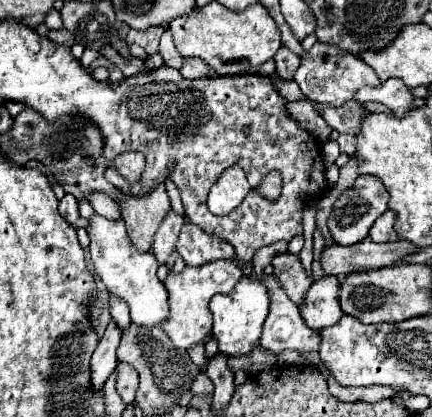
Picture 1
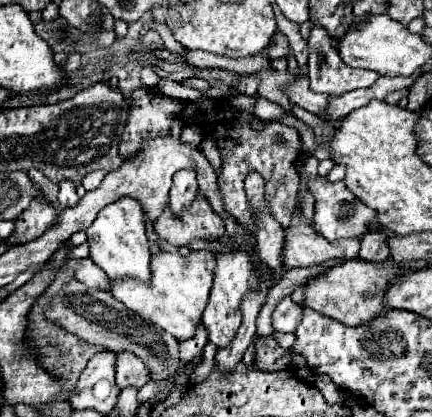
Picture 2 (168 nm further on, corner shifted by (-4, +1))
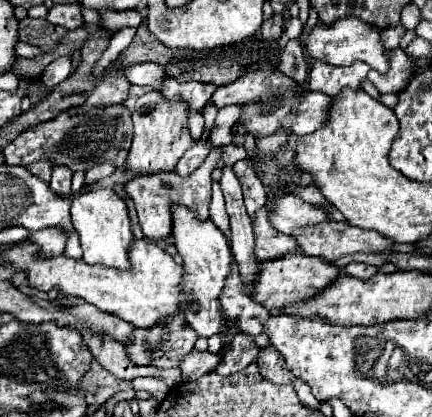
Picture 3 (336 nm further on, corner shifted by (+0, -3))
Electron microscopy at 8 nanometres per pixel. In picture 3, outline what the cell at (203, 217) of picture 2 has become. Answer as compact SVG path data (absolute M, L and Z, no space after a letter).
M222 148L212 150L212 154L204 160L204 164L194 170L194 174L186 178L178 178L176 172L162 172L162 174L146 174L138 178L130 178L124 184L126 196L134 200L136 212L138 212L138 222L146 238L150 240L162 240L170 236L172 232L172 206L174 204L184 204L190 210L196 210L200 218L208 218L208 204L210 204L210 172L216 168L218 160L222 158Z

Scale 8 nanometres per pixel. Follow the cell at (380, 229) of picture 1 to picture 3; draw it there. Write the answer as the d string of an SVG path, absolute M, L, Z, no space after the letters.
M352 262L352 264L348 264L348 266L344 268L344 272L346 272L348 276L368 280L368 278L372 278L372 276L378 272L378 268L376 268L376 266L370 266L370 264L358 264L358 262Z

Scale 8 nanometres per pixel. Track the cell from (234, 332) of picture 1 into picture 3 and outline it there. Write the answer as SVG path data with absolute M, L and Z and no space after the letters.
M174 204L172 212L174 212L172 238L174 238L174 246L176 246L178 254L182 256L182 268L186 270L186 274L182 276L182 286L178 286L180 288L180 296L178 296L180 310L184 312L186 320L190 322L190 326L196 330L198 336L210 338L224 330L218 296L220 296L220 292L224 288L224 280L230 272L232 250L230 250L224 234L220 232L220 228L210 218L200 220L198 214L194 214L186 206L178 206L178 204Z

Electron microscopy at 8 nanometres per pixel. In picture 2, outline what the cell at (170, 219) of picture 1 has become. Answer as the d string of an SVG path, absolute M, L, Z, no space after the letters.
M178 170L174 174L174 182L170 188L170 200L168 200L170 212L178 216L182 210L186 210L186 206L190 206L190 202L194 202L196 194L198 194L198 182L194 170Z

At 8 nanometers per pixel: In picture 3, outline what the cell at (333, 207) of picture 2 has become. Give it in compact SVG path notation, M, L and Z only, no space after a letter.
M276 198L270 204L270 222L282 234L292 234L304 224L314 224L326 218L326 212L306 204L302 198Z

